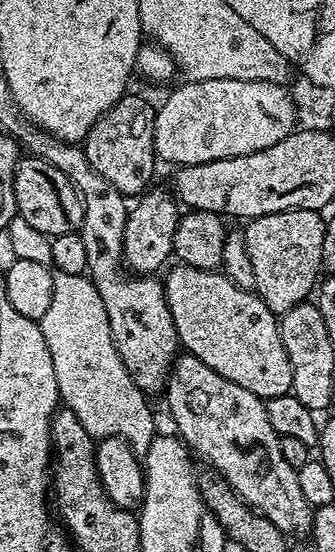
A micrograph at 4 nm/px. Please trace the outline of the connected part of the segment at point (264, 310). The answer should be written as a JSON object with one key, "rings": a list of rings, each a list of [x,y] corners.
{"rings":[[[180,263],[174,266],[173,270],[170,268],[164,274],[166,277],[163,277],[163,284],[165,302],[171,311],[171,319],[175,319],[180,348],[186,354],[201,359],[212,371],[245,387],[259,398],[270,399],[288,394],[291,390],[291,359],[287,359],[287,351],[283,347],[278,314],[271,312],[267,303],[263,303],[263,299],[254,290],[235,287],[235,283],[231,283],[224,272],[196,269]]]}

